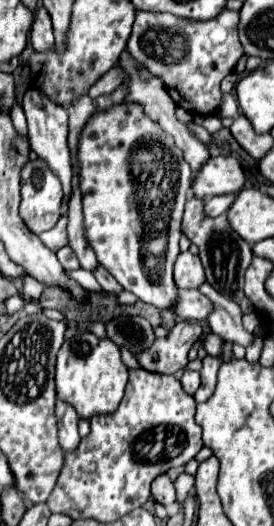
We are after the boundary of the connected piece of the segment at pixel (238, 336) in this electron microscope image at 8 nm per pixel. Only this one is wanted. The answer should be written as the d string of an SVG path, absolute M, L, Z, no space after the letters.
M207 282L199 288L201 292L205 292L205 296L215 304L211 316L209 316L209 326L213 332L217 332L219 338L223 338L225 342L231 344L239 344L243 348L247 348L253 342L253 334L247 332L241 324L241 310L237 304L233 304L231 300L225 300L225 296L221 296L215 288L211 288Z

